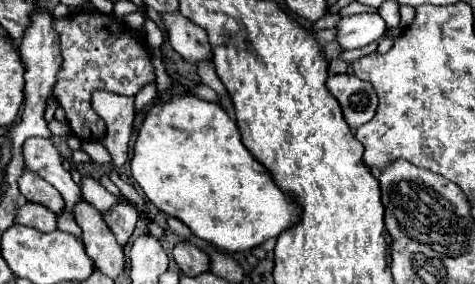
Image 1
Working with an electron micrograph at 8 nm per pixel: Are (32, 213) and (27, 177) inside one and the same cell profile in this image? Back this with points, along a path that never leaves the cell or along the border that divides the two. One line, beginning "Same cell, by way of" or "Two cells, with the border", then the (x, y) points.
Two cells, with the border (27, 202), (42, 204), (42, 206), (49, 208), (50, 210), (52, 210), (52, 212), (54, 212), (54, 214), (57, 215)

